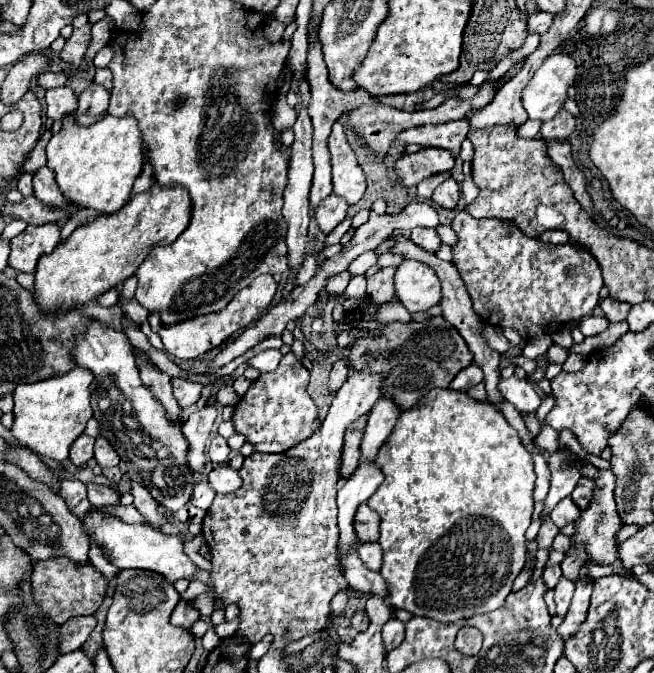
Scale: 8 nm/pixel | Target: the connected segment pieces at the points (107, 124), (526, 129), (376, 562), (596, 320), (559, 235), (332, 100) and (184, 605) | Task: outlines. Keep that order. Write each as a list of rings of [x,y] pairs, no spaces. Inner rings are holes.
[[[107,113],[90,127],[82,127],[76,123],[74,115],[66,115],[62,119],[62,131],[52,135],[46,147],[46,155],[48,155],[48,167],[52,167],[52,171],[56,173],[56,183],[68,201],[84,209],[94,209],[96,213],[114,213],[128,203],[132,185],[136,177],[142,173],[142,165],[144,165],[142,147],[144,147],[142,135],[134,115],[114,117]]]
[[[529,119],[518,129],[518,135],[522,138],[533,139],[539,134],[541,125],[541,121]]]
[[[362,543],[358,547],[358,553],[360,553],[360,559],[364,561],[364,565],[372,571],[380,571],[382,567],[382,549],[378,543]]]
[[[584,317],[584,321],[580,323],[580,331],[584,333],[584,337],[590,335],[598,335],[600,331],[604,331],[608,327],[608,319],[606,317]]]
[[[544,231],[540,235],[540,241],[544,243],[554,243],[554,245],[560,245],[560,243],[568,243],[570,237],[566,231]]]
[[[318,39],[308,43],[308,71],[306,71],[306,79],[310,85],[310,105],[308,105],[308,115],[312,119],[314,125],[314,181],[312,181],[312,189],[310,189],[310,209],[314,211],[320,201],[324,201],[328,195],[332,195],[332,177],[330,177],[330,151],[328,151],[328,135],[332,131],[332,125],[340,119],[342,113],[346,113],[346,109],[356,109],[364,103],[376,103],[364,89],[356,89],[350,93],[342,93],[332,89],[332,83],[328,81],[328,73],[326,73],[326,63],[322,59],[322,43]]]
[[[192,599],[190,601],[180,601],[172,613],[172,625],[178,625],[178,627],[186,627],[190,629],[194,621],[200,619],[200,613],[198,609],[194,607]]]

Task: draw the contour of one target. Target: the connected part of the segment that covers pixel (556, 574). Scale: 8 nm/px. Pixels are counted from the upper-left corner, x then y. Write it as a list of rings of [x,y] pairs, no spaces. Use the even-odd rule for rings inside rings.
[[[546,565],[546,569],[544,569],[544,581],[546,581],[546,585],[550,587],[550,589],[554,589],[556,587],[556,583],[558,583],[558,579],[560,579],[560,575],[562,575],[562,569],[560,565]]]

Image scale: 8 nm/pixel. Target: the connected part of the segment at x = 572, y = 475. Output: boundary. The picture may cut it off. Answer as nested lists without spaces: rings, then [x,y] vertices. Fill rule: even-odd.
[[[560,451],[550,455],[550,471],[552,471],[552,487],[550,487],[550,493],[544,501],[542,517],[548,515],[560,499],[570,497],[572,489],[576,487],[576,483],[580,479],[580,473],[572,467],[572,461]]]

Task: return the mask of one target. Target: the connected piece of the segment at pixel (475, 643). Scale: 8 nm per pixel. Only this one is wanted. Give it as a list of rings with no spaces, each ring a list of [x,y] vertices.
[[[462,627],[456,637],[456,649],[464,655],[478,655],[482,649],[482,635],[474,627]]]

